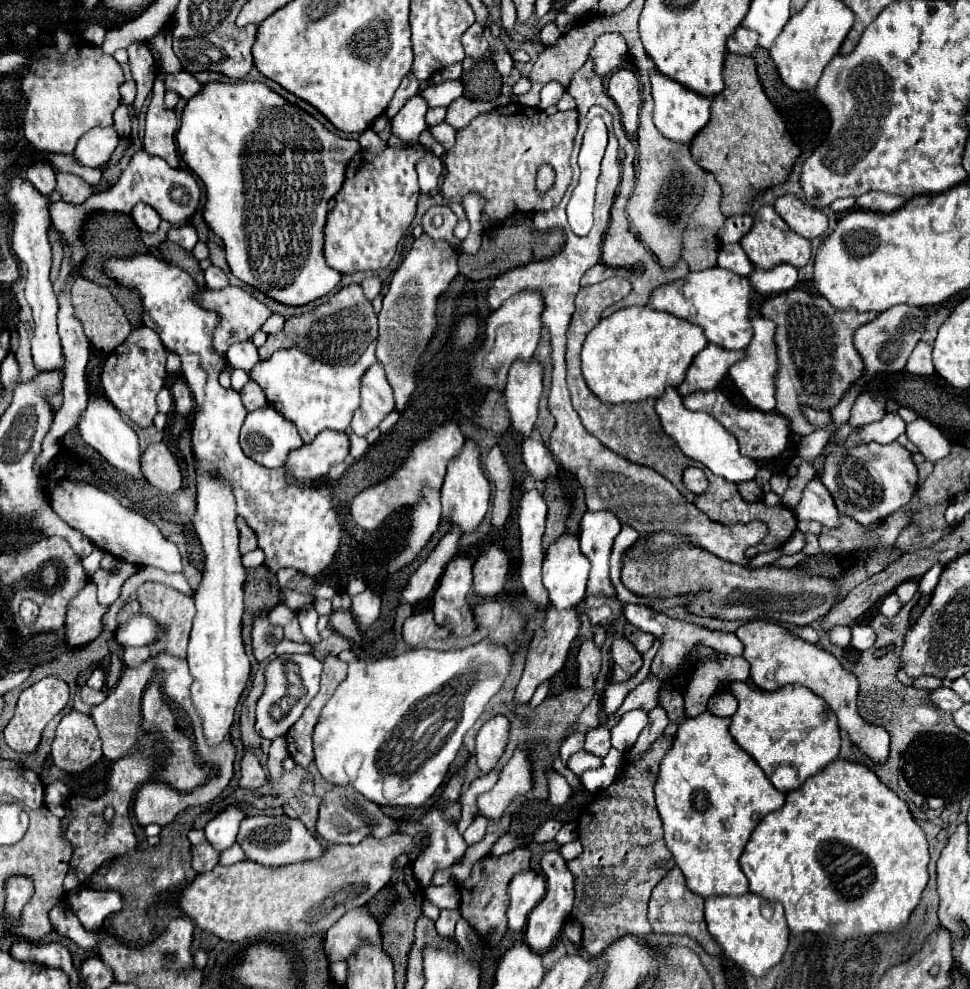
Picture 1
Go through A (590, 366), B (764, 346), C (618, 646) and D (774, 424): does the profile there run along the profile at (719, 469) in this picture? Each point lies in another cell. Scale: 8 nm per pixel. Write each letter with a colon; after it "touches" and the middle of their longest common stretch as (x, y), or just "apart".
A: touches (665, 391)
B: apart
C: apart
D: touches (721, 425)

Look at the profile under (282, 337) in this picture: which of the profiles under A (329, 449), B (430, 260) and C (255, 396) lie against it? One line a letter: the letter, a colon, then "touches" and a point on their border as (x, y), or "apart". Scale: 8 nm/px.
A: apart
B: touches (377, 326)
C: apart

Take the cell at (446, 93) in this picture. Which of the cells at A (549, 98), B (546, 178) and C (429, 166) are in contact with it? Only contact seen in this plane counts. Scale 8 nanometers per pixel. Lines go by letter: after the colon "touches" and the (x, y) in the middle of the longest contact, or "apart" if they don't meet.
A: apart
B: apart
C: apart

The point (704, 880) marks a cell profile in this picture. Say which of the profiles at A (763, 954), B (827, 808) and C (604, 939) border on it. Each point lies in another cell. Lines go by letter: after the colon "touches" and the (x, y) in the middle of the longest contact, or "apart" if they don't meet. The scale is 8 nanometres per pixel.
A: touches (726, 896)
B: touches (750, 837)
C: touches (656, 804)

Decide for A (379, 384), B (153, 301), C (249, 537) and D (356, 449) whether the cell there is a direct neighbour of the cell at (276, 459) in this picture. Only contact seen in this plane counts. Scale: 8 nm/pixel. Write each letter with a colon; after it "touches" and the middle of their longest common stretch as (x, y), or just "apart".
A: apart
B: touches (249, 456)
C: apart
D: apart

